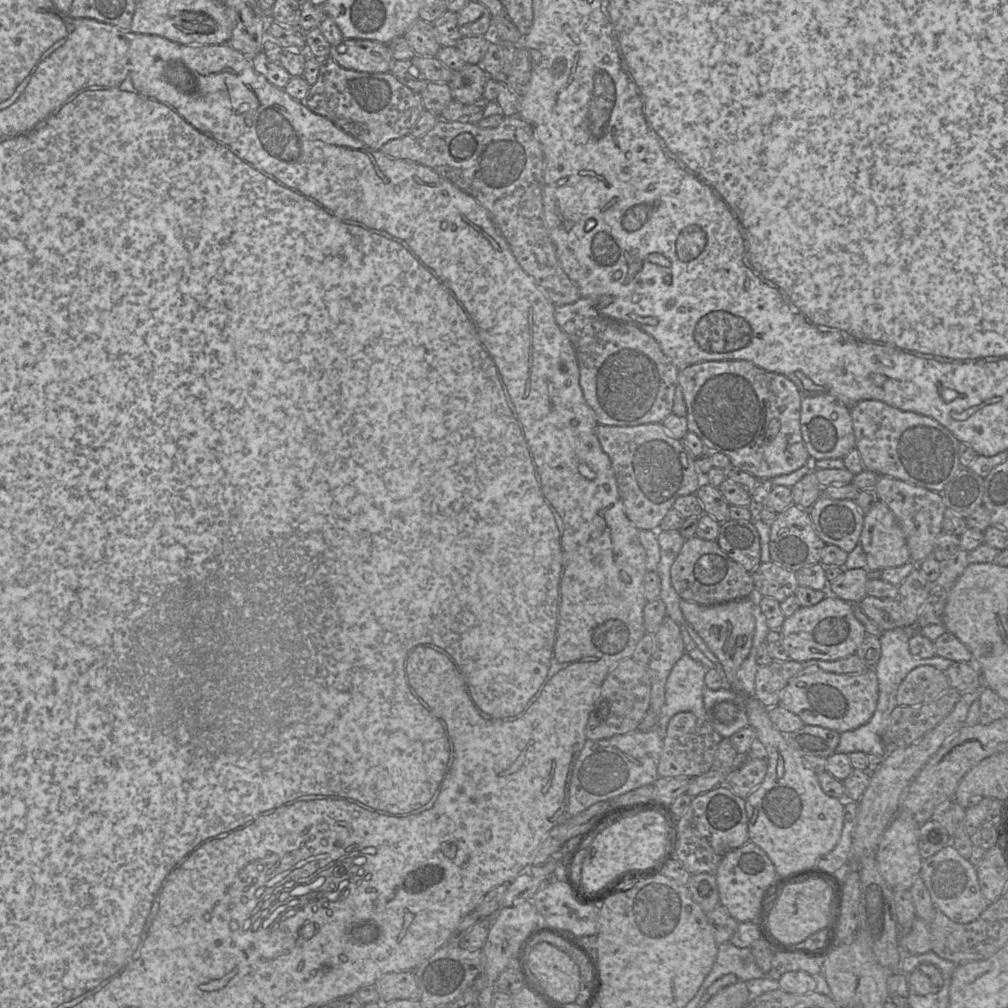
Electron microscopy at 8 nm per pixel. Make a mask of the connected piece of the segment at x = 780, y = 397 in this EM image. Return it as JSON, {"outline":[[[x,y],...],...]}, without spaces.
{"outline":[[[721,359],[700,362],[680,369],[678,374],[687,408],[688,431],[702,441],[709,454],[725,454],[731,466],[747,471],[757,479],[771,479],[789,474],[810,461],[810,455],[800,431],[801,400],[803,395],[785,375],[767,371],[745,359]]]}

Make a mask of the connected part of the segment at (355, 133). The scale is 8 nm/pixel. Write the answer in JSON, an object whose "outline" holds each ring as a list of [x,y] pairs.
{"outline":[[[331,57],[319,59],[316,82],[303,102],[312,112],[326,117],[344,132],[379,150],[390,140],[409,135],[424,106],[420,93],[402,84],[391,72],[368,73],[341,67]]]}

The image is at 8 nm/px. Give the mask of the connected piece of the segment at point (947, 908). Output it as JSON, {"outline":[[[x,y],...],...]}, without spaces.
{"outline":[[[950,844],[924,859],[919,876],[928,889],[935,909],[952,921],[966,924],[976,920],[990,904],[981,892],[976,867]]]}

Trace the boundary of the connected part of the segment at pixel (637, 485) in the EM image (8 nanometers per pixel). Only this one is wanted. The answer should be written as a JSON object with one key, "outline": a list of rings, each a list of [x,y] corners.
{"outline":[[[661,423],[642,424],[638,426],[597,425],[596,435],[602,450],[608,455],[613,466],[618,490],[627,518],[639,530],[657,531],[673,504],[680,496],[695,494],[704,482],[698,472],[695,457],[681,440],[671,436]]]}

